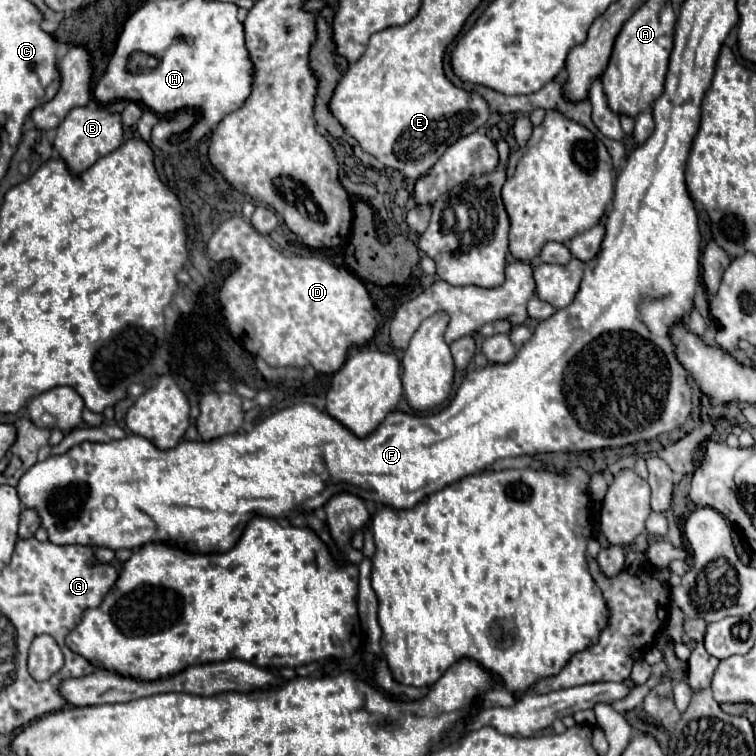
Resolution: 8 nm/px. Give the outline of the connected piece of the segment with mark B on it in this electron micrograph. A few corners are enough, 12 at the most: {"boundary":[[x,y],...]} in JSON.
{"boundary":[[88,104],[56,128],[72,174],[122,144],[120,114]]}

